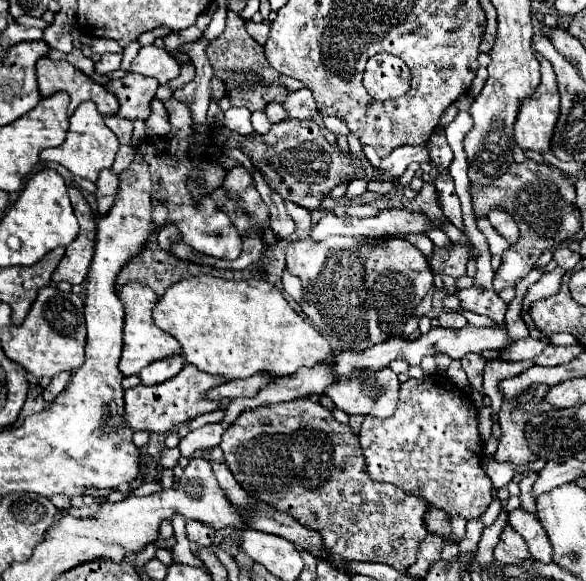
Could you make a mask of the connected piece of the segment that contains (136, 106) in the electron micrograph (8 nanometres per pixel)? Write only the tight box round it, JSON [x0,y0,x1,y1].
[107,73,159,121]

